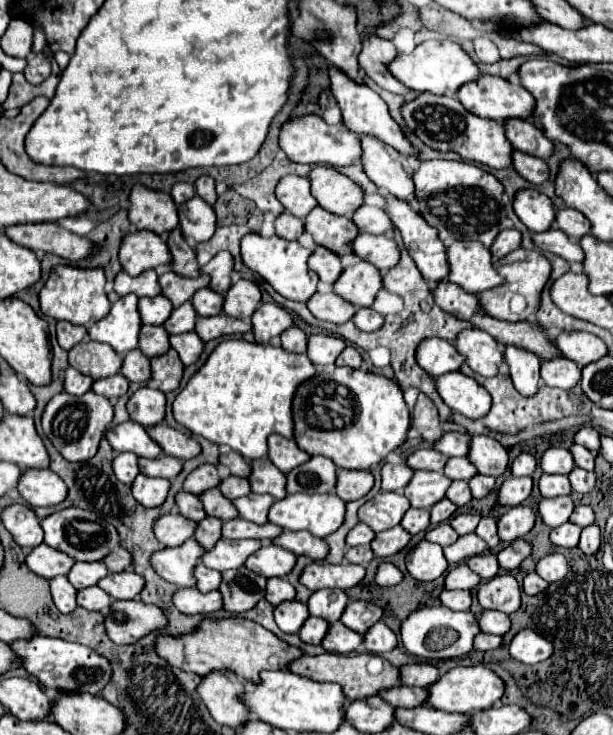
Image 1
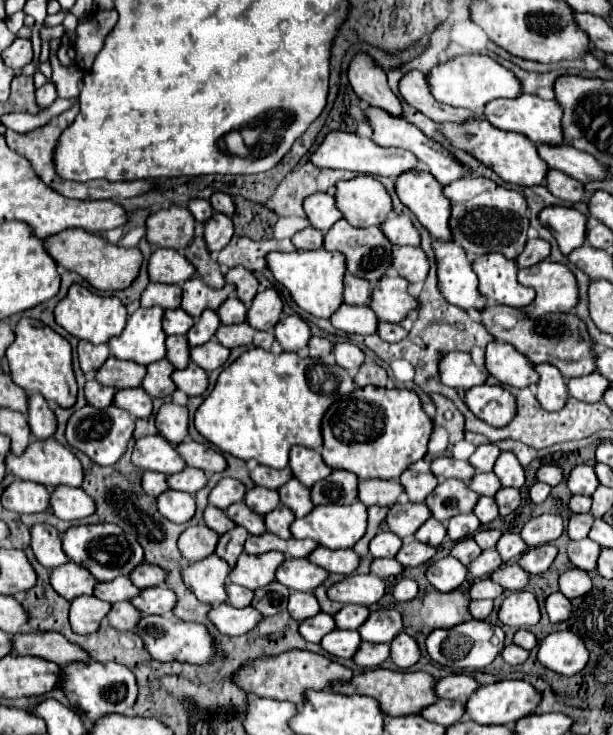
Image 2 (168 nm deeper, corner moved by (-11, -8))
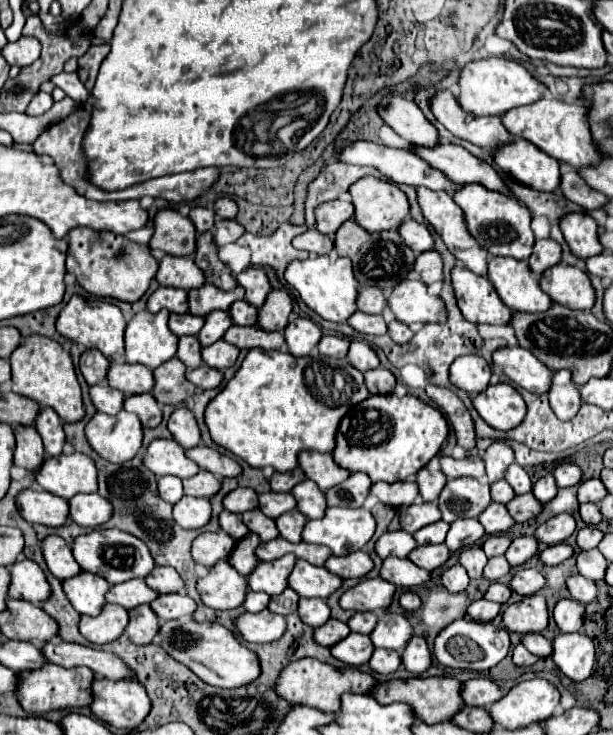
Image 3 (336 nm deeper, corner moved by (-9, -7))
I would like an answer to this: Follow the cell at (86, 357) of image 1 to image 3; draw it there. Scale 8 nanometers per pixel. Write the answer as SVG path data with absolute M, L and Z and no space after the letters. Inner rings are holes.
M110 363L106 381L110 387L122 391L124 395L146 393L154 385L154 377L150 369L130 363Z

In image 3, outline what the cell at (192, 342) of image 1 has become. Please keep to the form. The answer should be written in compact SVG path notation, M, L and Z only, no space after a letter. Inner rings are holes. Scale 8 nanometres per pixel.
M220 339L218 343L212 343L210 347L202 347L202 363L206 363L212 369L224 371L226 367L232 367L238 359L238 347L226 343Z

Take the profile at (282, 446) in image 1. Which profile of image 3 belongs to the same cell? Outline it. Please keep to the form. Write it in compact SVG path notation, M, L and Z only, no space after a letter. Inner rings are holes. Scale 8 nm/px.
M302 451L298 455L298 467L304 471L306 479L314 481L322 491L342 483L350 475L350 471L338 467L332 461L330 453L318 453L318 451Z

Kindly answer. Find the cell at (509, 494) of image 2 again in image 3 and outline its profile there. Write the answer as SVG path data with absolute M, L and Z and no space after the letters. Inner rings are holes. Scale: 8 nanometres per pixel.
M526 493L526 495L516 495L510 503L506 503L506 509L514 521L524 523L542 511L542 503L532 493Z

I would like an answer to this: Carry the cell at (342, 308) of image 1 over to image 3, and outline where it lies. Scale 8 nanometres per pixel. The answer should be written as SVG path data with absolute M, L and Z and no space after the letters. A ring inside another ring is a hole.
M356 311L346 323L352 329L366 333L366 335L384 335L386 333L386 321L382 315L370 315L370 313Z

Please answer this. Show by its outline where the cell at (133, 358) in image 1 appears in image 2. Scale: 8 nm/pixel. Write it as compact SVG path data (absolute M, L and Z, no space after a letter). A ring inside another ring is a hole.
M164 358L158 360L156 364L148 366L148 374L142 382L142 388L152 396L152 398L168 398L176 390L176 384L172 382L172 372L176 368Z

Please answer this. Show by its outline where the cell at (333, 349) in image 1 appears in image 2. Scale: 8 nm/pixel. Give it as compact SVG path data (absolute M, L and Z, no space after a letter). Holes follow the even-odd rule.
M338 342L334 346L332 354L334 354L336 364L340 364L342 368L346 368L352 376L364 364L364 352L356 344L352 344L352 342Z

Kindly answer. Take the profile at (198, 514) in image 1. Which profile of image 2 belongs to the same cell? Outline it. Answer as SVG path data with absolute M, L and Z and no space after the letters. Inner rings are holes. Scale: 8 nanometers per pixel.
M208 506L206 512L204 512L204 522L208 528L214 528L216 532L224 534L224 532L230 532L232 528L236 528L236 524L226 516L224 510L220 508L214 508L214 506ZM226 524L226 526L224 526Z

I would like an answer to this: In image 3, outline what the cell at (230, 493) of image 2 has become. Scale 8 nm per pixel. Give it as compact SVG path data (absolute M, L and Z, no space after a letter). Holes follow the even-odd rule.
M238 487L224 497L224 509L230 513L242 513L258 507L258 495L248 487Z

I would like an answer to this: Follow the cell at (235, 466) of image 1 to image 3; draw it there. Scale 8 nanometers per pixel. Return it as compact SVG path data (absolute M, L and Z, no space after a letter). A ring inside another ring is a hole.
M296 467L294 471L288 471L288 473L274 473L272 477L270 477L270 489L272 491L282 491L282 493L286 493L286 491L290 491L296 483L300 483L304 479L304 473Z

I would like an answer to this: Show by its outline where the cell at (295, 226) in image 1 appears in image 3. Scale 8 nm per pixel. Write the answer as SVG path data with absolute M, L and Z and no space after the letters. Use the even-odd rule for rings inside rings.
M316 229L304 231L302 235L294 237L292 243L294 243L296 249L304 249L304 251L308 251L310 255L326 255L326 253L330 253L332 247L334 247L332 237L322 235L322 233L316 231Z

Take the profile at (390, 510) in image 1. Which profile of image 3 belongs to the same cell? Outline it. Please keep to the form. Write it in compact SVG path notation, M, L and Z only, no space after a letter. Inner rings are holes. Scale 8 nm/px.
M412 503L410 507L402 509L398 513L398 517L400 517L400 527L404 531L416 533L418 529L422 529L422 527L438 521L440 519L440 509L438 509L436 503L422 503L422 505Z

